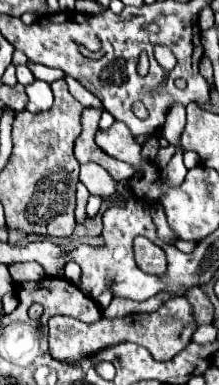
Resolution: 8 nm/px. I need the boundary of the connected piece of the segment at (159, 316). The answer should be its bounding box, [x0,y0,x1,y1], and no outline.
[49,303,197,365]

